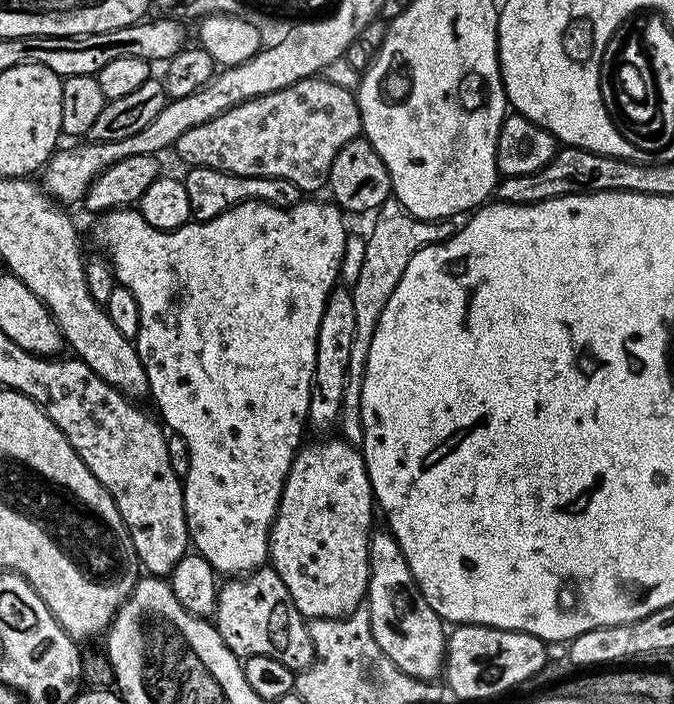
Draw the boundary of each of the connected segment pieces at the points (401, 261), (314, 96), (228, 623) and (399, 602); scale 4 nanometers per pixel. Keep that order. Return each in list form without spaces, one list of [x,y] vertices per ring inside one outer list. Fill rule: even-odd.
[[[389,198],[375,213],[376,221],[372,224],[372,233],[367,233],[366,262],[362,262],[362,270],[358,274],[358,282],[350,285],[355,311],[354,344],[350,351],[350,362],[346,374],[346,388],[342,400],[342,408],[338,421],[341,437],[356,447],[364,443],[364,427],[361,416],[361,386],[366,374],[366,362],[370,354],[370,342],[374,338],[374,330],[378,326],[378,318],[382,318],[382,310],[386,310],[386,302],[390,302],[390,294],[394,294],[394,286],[398,286],[398,278],[406,270],[410,258],[431,244],[441,244],[449,240],[454,231],[451,219],[419,220],[403,208],[395,198]]]
[[[317,74],[302,82],[294,82],[294,86],[286,86],[286,90],[274,90],[274,94],[250,98],[218,114],[216,118],[186,130],[177,138],[174,152],[185,160],[185,165],[194,168],[213,168],[235,176],[253,176],[273,182],[285,180],[301,188],[304,194],[316,194],[319,188],[325,187],[330,166],[334,158],[338,158],[338,150],[342,150],[346,142],[357,139],[361,132],[359,106],[354,92],[328,82]]]
[[[271,566],[256,569],[239,578],[228,578],[220,584],[214,617],[222,642],[238,657],[266,654],[278,658],[299,674],[315,660],[314,646],[308,633],[306,617],[294,606],[286,582],[278,578]]]
[[[373,531],[368,543],[370,578],[366,607],[372,637],[380,648],[381,657],[390,660],[397,672],[414,680],[435,681],[444,671],[445,621],[432,609],[430,602],[422,598],[422,590],[418,590],[416,579],[410,574],[410,566],[391,531],[383,531]]]

